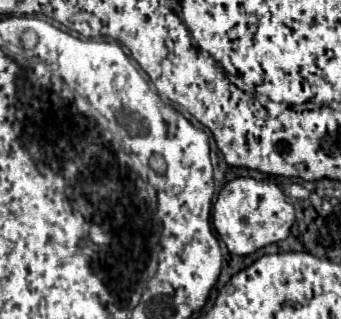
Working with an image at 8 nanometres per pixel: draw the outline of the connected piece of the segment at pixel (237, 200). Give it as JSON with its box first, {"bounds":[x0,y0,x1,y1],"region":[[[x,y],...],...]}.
{"bounds":[212,178,296,256],"region":[[[254,178],[230,180],[220,190],[212,210],[212,222],[218,236],[222,238],[230,254],[238,254],[238,256],[252,254],[258,248],[284,240],[290,234],[294,218],[296,218],[294,206],[286,200],[284,192],[272,182],[262,182]]]}

